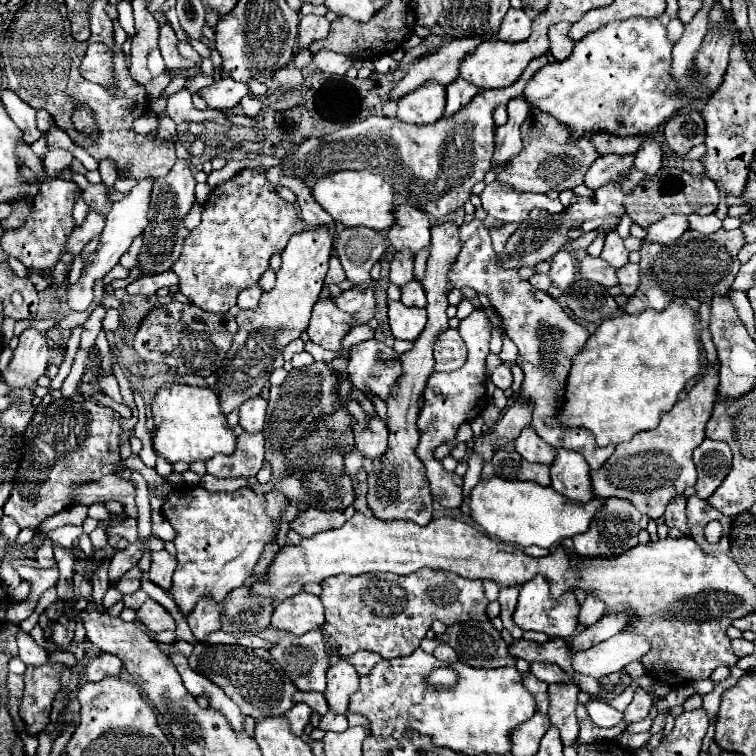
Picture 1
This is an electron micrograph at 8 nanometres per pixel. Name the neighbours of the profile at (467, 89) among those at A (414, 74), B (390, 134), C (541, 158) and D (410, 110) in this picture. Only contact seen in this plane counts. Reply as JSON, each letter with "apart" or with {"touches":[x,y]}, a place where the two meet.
{"A":{"touches":[451,82]},"B":{"touches":[463,106]},"C":"apart","D":{"touches":[445,101]}}

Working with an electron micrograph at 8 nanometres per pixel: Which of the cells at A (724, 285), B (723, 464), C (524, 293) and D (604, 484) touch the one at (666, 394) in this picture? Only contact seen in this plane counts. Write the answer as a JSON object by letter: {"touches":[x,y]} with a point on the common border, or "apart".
{"A":{"touches":[647,309]},"B":"apart","C":{"touches":[567,377]},"D":{"touches":[654,427]}}

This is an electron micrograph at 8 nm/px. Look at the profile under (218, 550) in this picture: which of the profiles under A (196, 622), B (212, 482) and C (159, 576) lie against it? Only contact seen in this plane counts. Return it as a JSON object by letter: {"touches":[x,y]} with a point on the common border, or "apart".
{"A":{"touches":[199,599]},"B":{"touches":[221,491]},"C":{"touches":[173,572]}}

